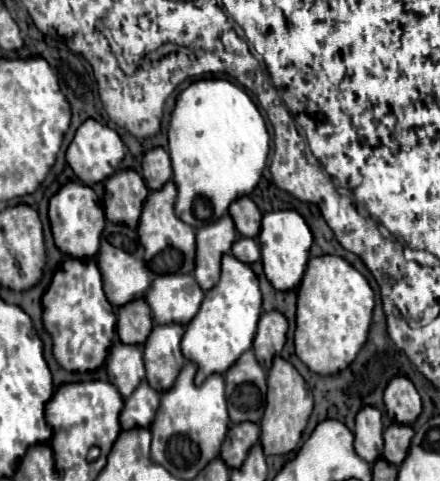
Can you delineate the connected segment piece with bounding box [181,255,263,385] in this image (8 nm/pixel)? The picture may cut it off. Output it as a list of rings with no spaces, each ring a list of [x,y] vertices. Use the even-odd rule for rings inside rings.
[[[233,255],[223,257],[219,285],[205,293],[203,305],[195,315],[195,321],[187,325],[181,345],[185,359],[195,363],[197,367],[195,381],[199,381],[199,385],[213,373],[225,373],[247,349],[251,349],[257,321],[261,317],[261,303],[261,287],[251,267],[235,259]]]

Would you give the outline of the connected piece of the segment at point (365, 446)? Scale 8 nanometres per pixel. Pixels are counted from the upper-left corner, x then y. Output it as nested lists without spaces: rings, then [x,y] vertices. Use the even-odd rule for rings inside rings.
[[[361,409],[355,423],[355,451],[367,463],[375,463],[383,455],[383,421],[377,409]]]

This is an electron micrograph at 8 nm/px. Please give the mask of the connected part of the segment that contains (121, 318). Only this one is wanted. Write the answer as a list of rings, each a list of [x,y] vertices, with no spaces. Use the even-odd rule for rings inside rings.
[[[131,301],[127,309],[117,311],[117,335],[127,345],[143,345],[153,329],[147,301]]]

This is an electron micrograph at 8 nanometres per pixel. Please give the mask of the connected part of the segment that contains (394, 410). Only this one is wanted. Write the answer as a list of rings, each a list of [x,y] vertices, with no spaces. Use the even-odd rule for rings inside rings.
[[[395,377],[395,381],[387,385],[385,407],[391,421],[401,425],[413,425],[423,409],[417,389],[405,377]]]

